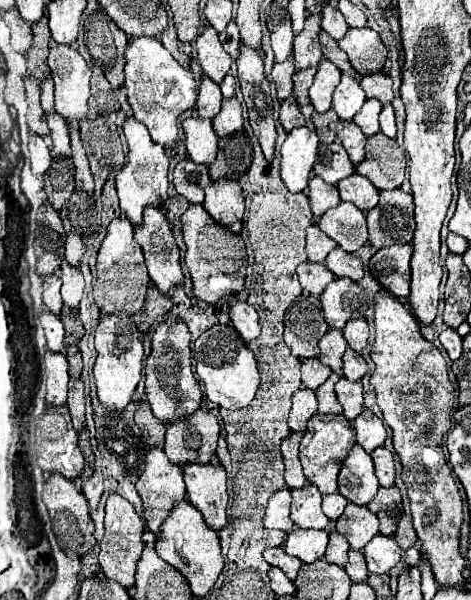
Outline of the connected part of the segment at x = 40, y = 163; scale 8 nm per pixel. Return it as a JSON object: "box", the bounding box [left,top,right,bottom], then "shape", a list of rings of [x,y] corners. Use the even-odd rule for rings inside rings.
{"box":[28,133,50,175],"shape":[[[30,133],[28,141],[28,151],[30,151],[30,163],[32,163],[32,173],[34,175],[44,175],[44,171],[50,167],[50,151],[44,143],[44,139],[36,133]]]}

